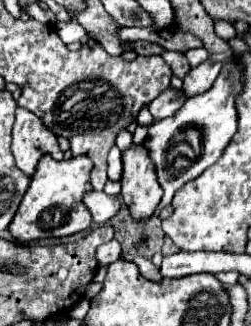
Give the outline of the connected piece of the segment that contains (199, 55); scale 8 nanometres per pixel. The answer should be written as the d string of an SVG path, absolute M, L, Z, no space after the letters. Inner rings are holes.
M189 49L189 51L185 51L185 57L187 57L189 65L191 65L191 67L195 67L195 65L199 65L199 63L207 61L209 53L207 53L205 49Z

